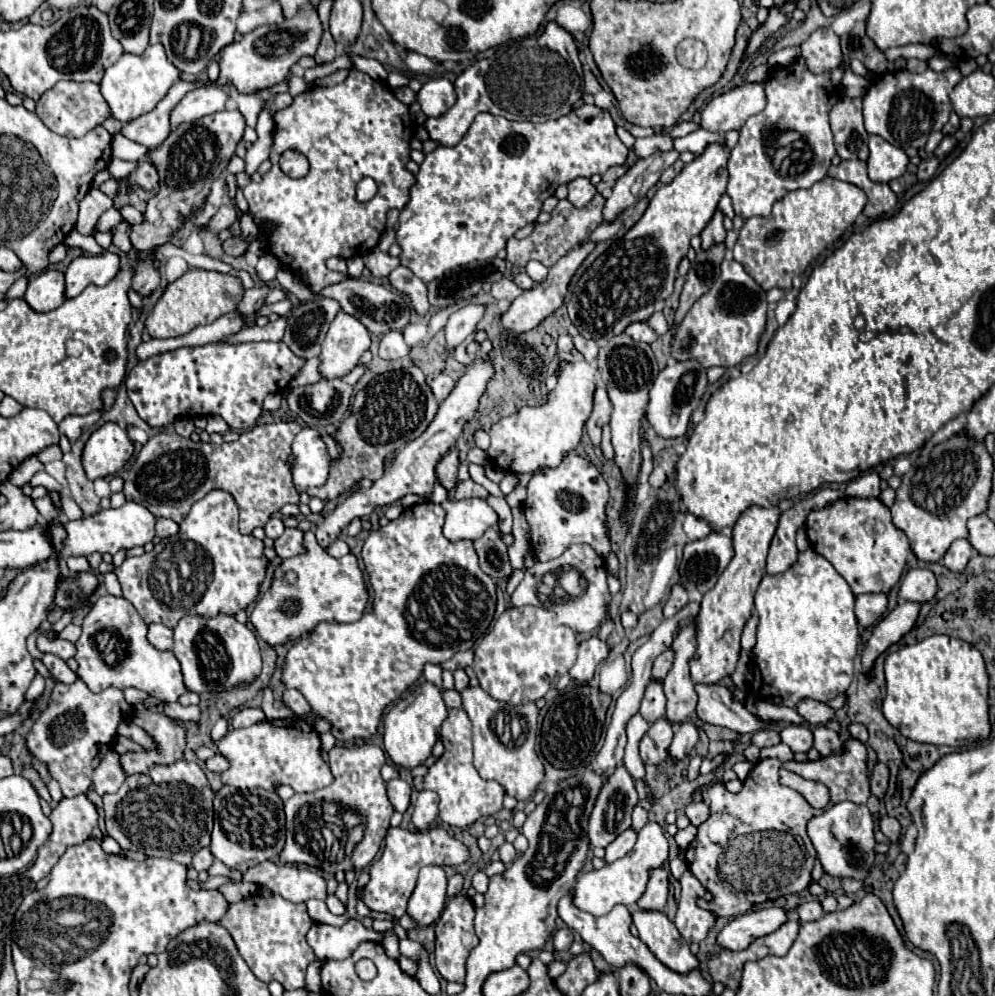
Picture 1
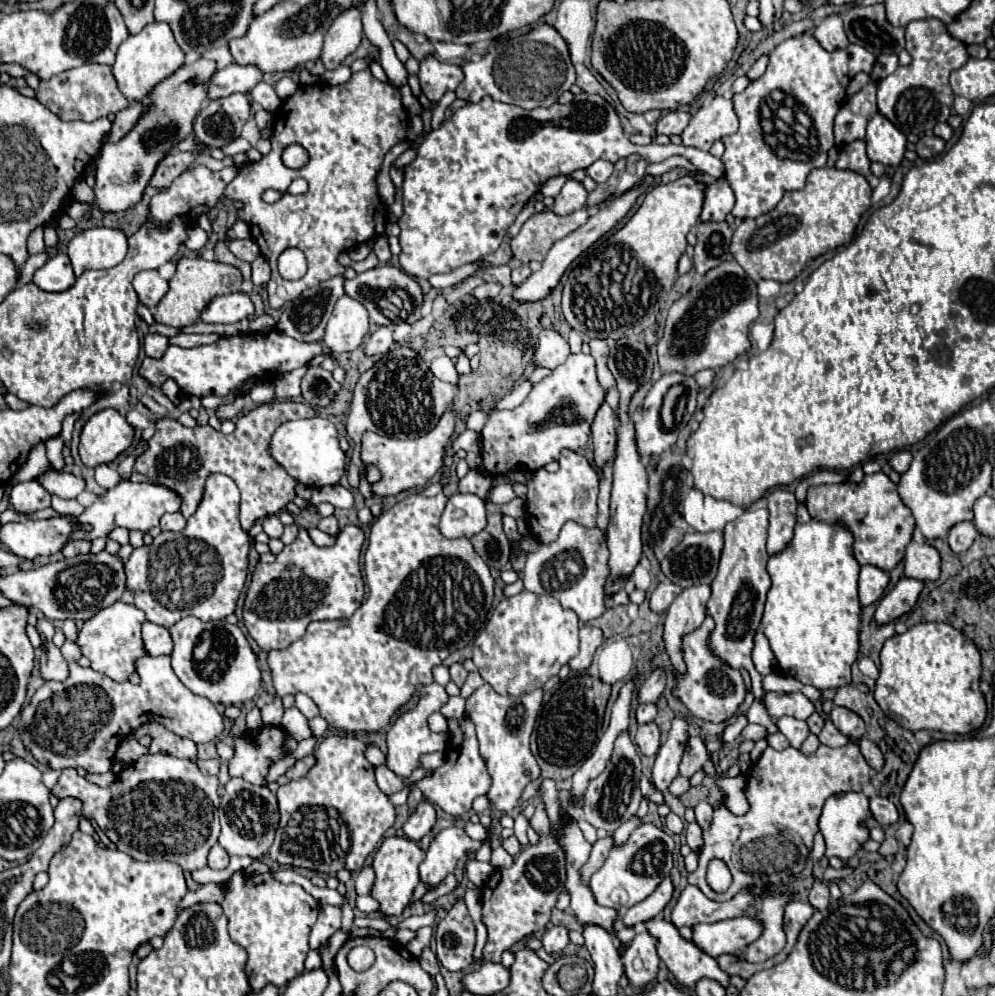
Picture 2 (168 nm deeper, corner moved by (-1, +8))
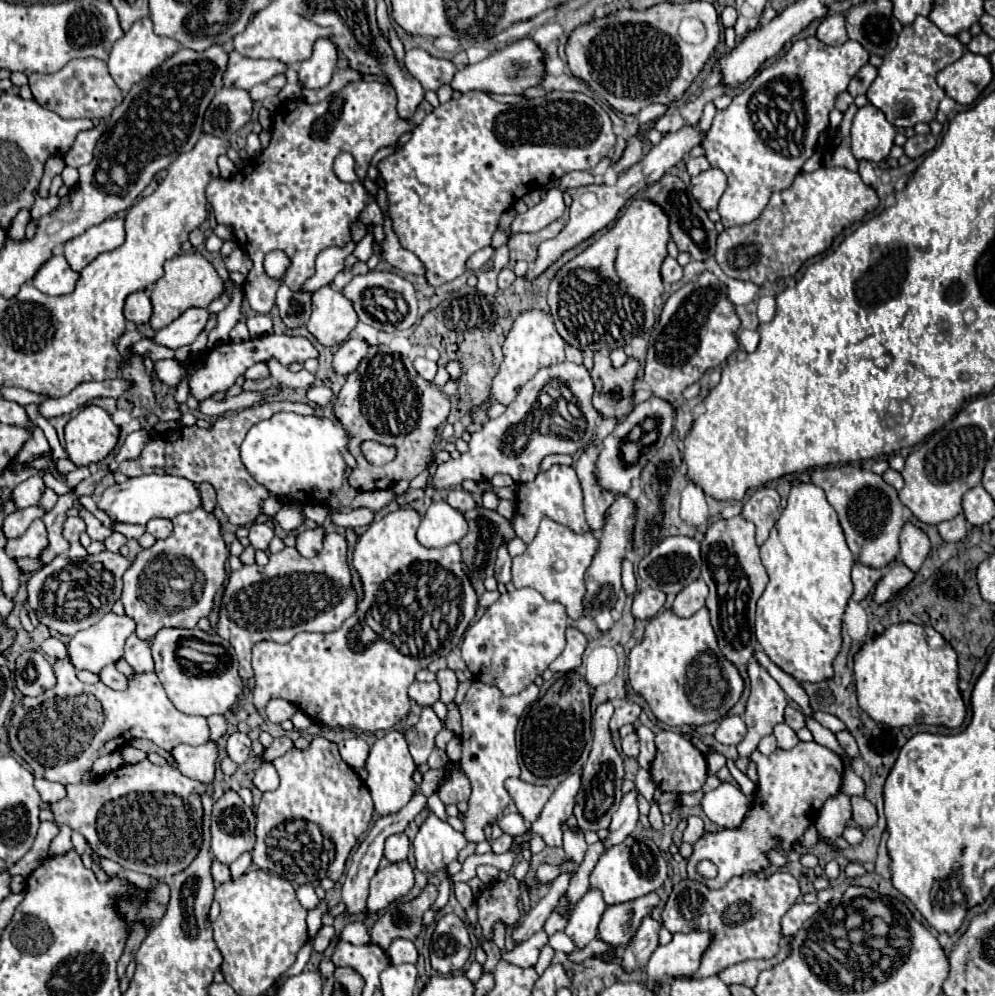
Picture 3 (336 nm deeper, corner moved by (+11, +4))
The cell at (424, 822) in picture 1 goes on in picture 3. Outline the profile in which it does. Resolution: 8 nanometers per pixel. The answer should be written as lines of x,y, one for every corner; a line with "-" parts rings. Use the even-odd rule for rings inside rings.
396,833
396,835
392,835
392,837
386,839
384,855
386,855
386,859
388,859
390,863
398,863
398,861
406,859
408,847
410,847
410,843
408,843
406,833

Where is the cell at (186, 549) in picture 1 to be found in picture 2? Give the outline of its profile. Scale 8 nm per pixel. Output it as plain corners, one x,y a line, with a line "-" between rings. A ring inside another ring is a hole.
210,475
202,503
184,531
162,531
152,545
134,549
126,561
128,591
148,621
170,629
182,617
182,609
184,617
194,615
200,621
218,621
234,613
246,583
250,549
248,533
238,521
238,503
236,483
226,475

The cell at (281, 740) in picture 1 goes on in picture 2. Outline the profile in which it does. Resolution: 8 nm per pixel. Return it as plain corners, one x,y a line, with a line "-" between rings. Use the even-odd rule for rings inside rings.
272,725
258,729
256,737
250,737
248,733
240,735
234,743
236,755
228,763
230,777
240,777
254,785
264,785
270,765
284,757
284,737
284,729

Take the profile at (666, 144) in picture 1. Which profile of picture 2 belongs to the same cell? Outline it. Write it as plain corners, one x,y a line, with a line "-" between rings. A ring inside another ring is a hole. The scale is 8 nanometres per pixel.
668,111
658,119
656,125
656,133
664,133
664,135
680,135
688,121
690,121
690,113
688,111

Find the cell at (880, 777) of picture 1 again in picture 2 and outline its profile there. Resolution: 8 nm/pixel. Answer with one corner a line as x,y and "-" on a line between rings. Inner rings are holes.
860,737
860,739
858,739
858,747
860,747
864,759
868,761
868,765
870,765
874,771
880,771
882,765
884,765
884,755
882,755
882,751
880,751
868,737

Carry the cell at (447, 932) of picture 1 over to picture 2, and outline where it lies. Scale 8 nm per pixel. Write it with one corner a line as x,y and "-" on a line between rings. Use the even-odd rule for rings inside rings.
462,899
438,923
436,941
438,961
448,971
464,971
474,961
472,951
476,945
476,929

